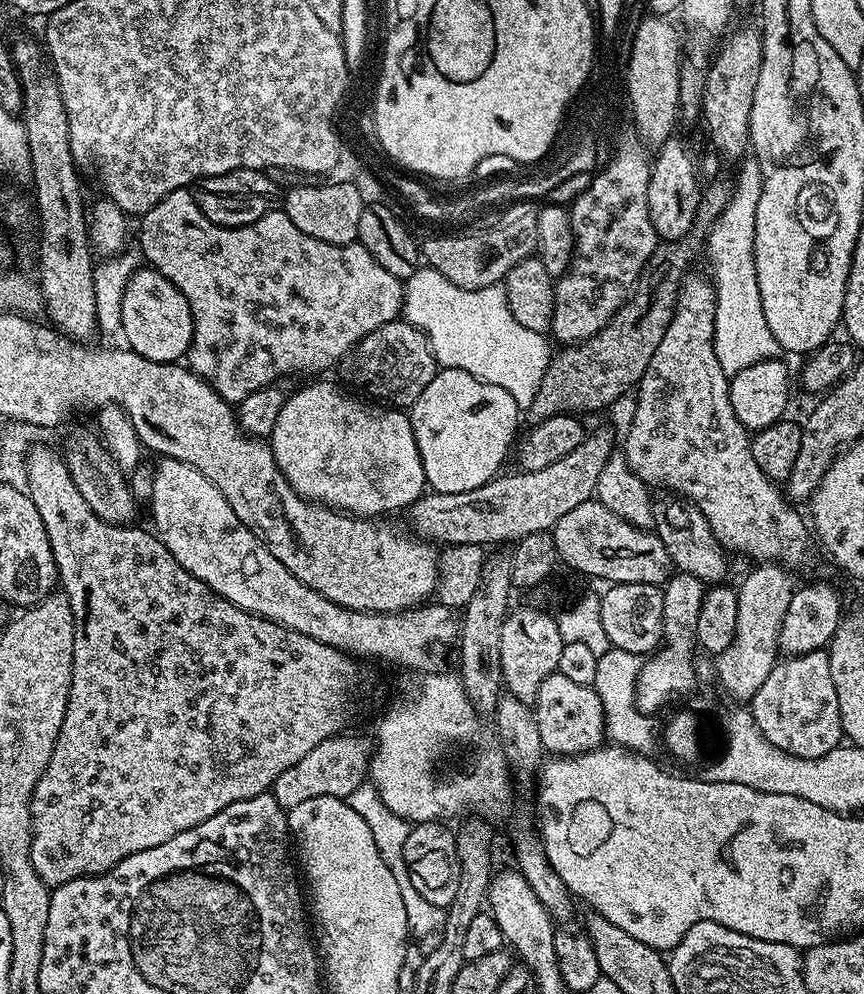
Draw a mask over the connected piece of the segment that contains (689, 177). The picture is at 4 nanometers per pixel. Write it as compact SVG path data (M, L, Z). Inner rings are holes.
M673 138L659 145L657 154L651 161L652 173L648 183L648 205L650 206L650 222L654 222L654 230L661 241L682 240L687 236L692 223L696 221L696 211L700 205L700 193L702 183L700 184L700 172L696 169L696 156L692 153L692 148L684 140Z

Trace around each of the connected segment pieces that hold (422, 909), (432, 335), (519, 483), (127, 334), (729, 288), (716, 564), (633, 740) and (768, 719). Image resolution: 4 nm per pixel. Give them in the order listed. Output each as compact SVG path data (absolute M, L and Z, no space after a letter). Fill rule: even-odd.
M361 786L358 790L354 790L354 794L347 796L346 801L366 820L367 826L370 826L370 830L373 832L374 842L381 852L381 857L385 860L390 870L393 871L394 879L398 882L398 887L402 894L402 900L405 902L406 922L408 923L409 933L413 937L419 938L424 934L440 930L444 925L445 909L428 902L414 888L408 873L406 858L403 856L403 846L406 845L406 838L410 829L409 821L403 820L398 814L394 814L394 810L390 810L390 806L386 806L386 802L382 802L382 798L376 793L375 787L372 786Z
M421 266L405 283L402 316L408 323L426 334L440 368L466 370L466 374L482 382L502 386L502 390L506 390L506 394L510 394L510 398L514 398L514 402L522 410L531 409L554 352L553 349L548 349L550 340L545 333L526 330L526 326L519 324L518 318L510 314L503 283L486 286L482 290L462 290L454 286L454 282L438 274L438 270Z
M596 428L592 432L591 429L580 445L566 454L566 458L558 458L558 462L537 472L520 470L517 476L500 474L478 486L478 490L466 490L462 494L425 491L407 509L407 523L416 535L437 546L489 546L504 544L507 540L519 542L530 534L551 532L558 518L566 518L574 506L582 506L582 502L595 497L598 474L602 474L602 466L606 466L613 455L611 430Z
M141 266L128 279L122 300L122 322L120 332L123 343L150 362L170 364L180 362L187 357L188 347L194 334L194 318L190 302L161 272L151 266Z
M754 158L745 159L739 168L740 174L734 178L730 202L708 231L706 241L706 257L712 267L710 279L712 287L716 289L712 341L718 362L729 378L746 370L746 366L777 359L782 352L774 334L770 334L770 326L766 326L766 314L762 314L762 294L758 288L758 274L754 264L754 224L758 214L758 198L762 198L762 170Z
M664 494L653 499L654 531L657 538L666 546L666 554L670 554L672 567L677 573L693 575L705 586L715 586L725 579L728 572L729 553L714 538L714 530L710 530L710 522L689 500L675 494Z
M611 647L606 654L600 657L594 687L598 698L602 698L607 739L613 745L629 748L631 752L652 754L655 753L656 738L658 742L658 728L656 730L652 725L653 717L641 713L636 708L635 702L636 679L639 678L641 665L641 657L630 654L626 650Z
M821 650L781 659L770 670L766 682L750 701L750 711L758 730L778 750L797 758L822 758L841 747L842 718L838 714L838 693L830 679L830 658Z

